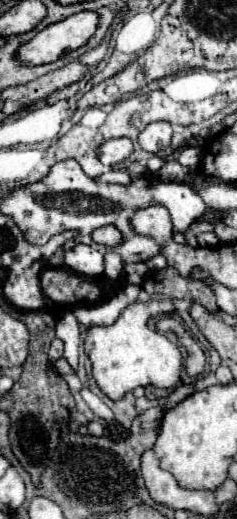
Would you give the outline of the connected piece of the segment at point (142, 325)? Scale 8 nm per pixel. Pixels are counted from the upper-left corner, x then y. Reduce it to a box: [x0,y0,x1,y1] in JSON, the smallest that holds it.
[85,301,173,399]

